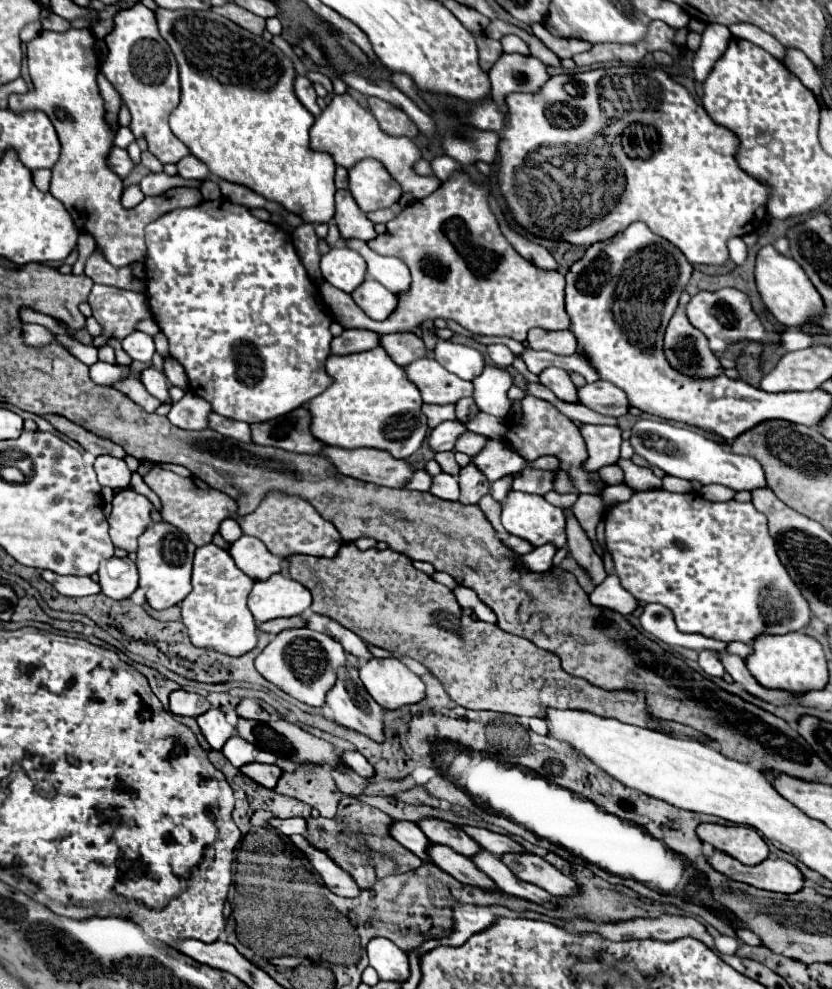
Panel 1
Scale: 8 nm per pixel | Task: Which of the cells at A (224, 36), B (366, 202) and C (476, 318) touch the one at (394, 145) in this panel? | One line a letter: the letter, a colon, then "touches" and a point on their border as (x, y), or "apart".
A: touches (320, 150)
B: touches (385, 169)
C: touches (429, 194)

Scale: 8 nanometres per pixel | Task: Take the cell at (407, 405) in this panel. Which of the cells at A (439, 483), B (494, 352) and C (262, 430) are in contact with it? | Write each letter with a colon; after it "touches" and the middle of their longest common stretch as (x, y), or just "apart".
A: apart
B: apart
C: touches (310, 427)

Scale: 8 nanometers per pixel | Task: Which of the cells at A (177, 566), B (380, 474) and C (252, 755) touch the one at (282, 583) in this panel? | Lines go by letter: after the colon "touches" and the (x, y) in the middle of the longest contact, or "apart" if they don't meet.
A: apart
B: apart
C: apart

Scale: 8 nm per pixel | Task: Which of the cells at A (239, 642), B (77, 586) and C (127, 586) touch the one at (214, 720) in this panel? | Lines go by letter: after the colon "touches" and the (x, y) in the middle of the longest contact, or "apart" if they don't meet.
A: apart
B: apart
C: apart

